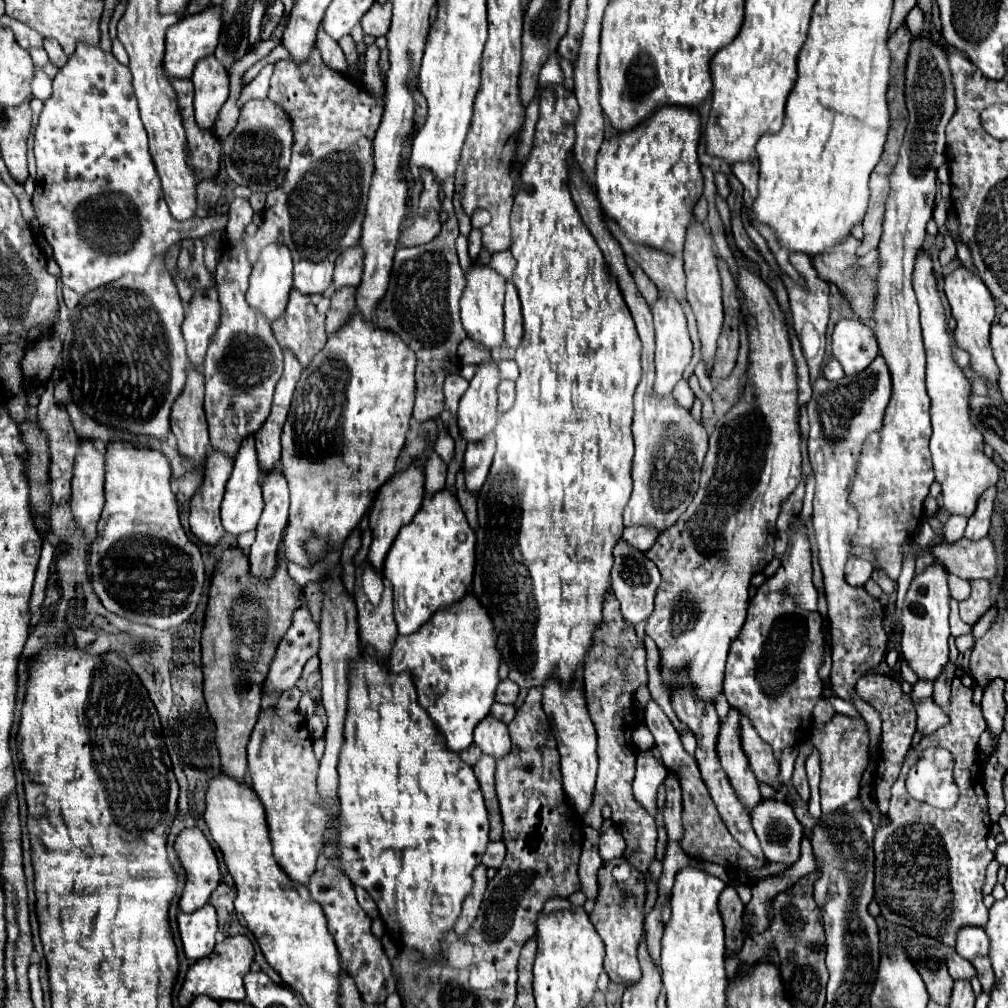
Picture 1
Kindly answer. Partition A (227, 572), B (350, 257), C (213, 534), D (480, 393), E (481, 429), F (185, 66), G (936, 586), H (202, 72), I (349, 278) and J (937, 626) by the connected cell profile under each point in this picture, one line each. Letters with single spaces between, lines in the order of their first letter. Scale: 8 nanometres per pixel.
A
B I
C
D E
F
G J
H

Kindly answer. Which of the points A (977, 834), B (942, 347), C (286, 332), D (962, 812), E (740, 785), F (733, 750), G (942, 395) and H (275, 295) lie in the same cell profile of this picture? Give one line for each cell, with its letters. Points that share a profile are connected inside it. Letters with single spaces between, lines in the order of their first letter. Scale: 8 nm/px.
A D
B G
C
E F
H

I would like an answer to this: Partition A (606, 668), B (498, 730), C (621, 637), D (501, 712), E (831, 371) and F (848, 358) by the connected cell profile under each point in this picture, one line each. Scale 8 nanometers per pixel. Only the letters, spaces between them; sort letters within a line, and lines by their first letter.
A C
B
D
E
F

